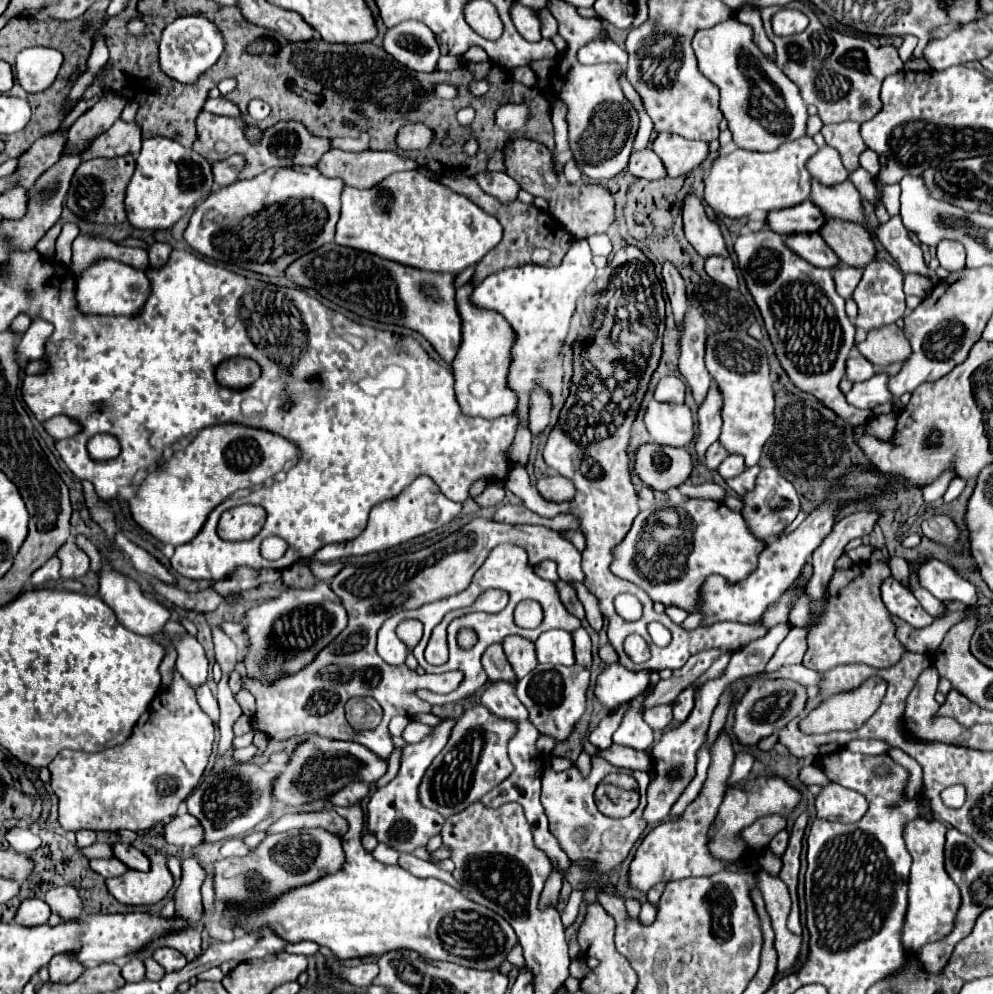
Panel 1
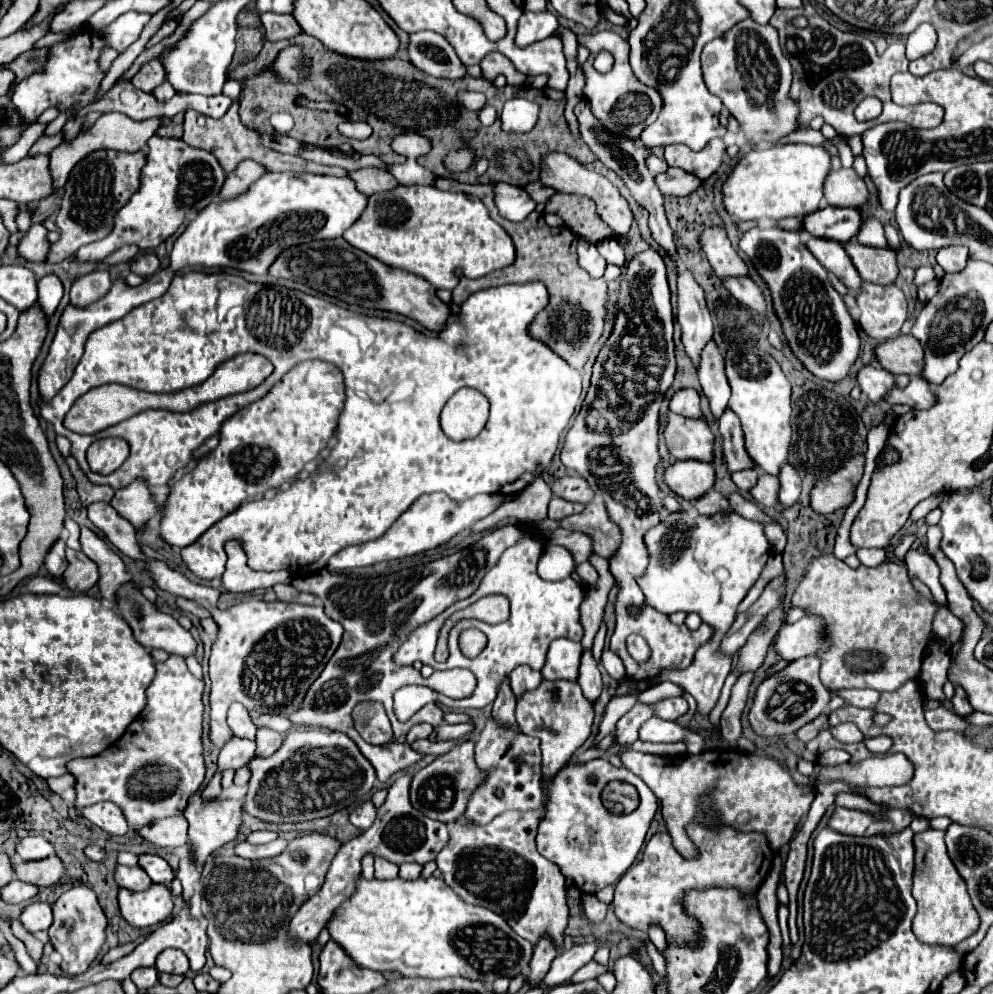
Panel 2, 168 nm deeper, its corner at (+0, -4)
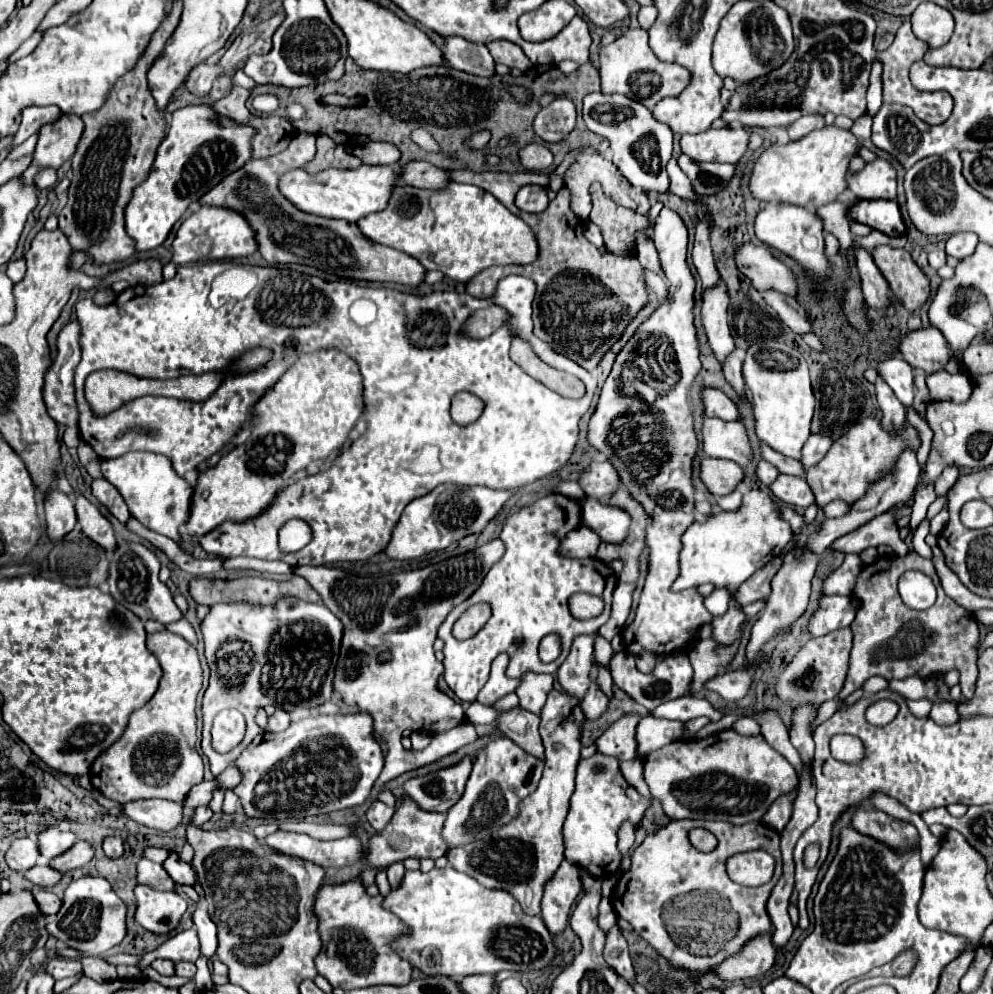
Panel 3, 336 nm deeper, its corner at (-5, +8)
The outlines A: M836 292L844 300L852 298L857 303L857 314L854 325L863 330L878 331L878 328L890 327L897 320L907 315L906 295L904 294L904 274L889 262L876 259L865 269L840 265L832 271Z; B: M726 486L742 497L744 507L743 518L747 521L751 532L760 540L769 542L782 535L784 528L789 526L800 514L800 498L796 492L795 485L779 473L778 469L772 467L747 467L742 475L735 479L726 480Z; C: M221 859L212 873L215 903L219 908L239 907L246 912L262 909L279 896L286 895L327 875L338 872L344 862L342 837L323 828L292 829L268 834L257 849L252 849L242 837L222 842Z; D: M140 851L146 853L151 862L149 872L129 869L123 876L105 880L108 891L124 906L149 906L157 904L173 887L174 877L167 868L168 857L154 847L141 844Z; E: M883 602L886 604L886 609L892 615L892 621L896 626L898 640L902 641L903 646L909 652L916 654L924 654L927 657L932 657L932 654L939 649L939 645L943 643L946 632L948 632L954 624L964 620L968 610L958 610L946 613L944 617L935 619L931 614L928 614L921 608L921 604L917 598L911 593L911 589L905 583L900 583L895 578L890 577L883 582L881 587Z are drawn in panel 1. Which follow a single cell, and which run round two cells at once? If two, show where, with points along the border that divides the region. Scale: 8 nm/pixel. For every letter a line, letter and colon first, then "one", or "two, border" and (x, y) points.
A: two, border (863, 269), (851, 294), (852, 297)
B: two, border (761, 469), (755, 480), (754, 487), (742, 497)
C: two, border (252, 849), (245, 856), (221, 858)
D: one
E: two, border (892, 616), (899, 617), (913, 627), (918, 628), (924, 627), (935, 620)

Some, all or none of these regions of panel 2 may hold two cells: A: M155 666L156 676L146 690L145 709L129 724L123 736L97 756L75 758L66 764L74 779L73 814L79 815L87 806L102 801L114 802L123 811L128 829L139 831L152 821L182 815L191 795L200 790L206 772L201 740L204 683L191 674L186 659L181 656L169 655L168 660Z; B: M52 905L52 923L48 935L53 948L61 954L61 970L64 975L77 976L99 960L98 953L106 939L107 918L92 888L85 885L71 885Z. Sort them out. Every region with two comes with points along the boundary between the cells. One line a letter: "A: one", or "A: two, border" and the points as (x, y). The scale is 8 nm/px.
A: one
B: one

